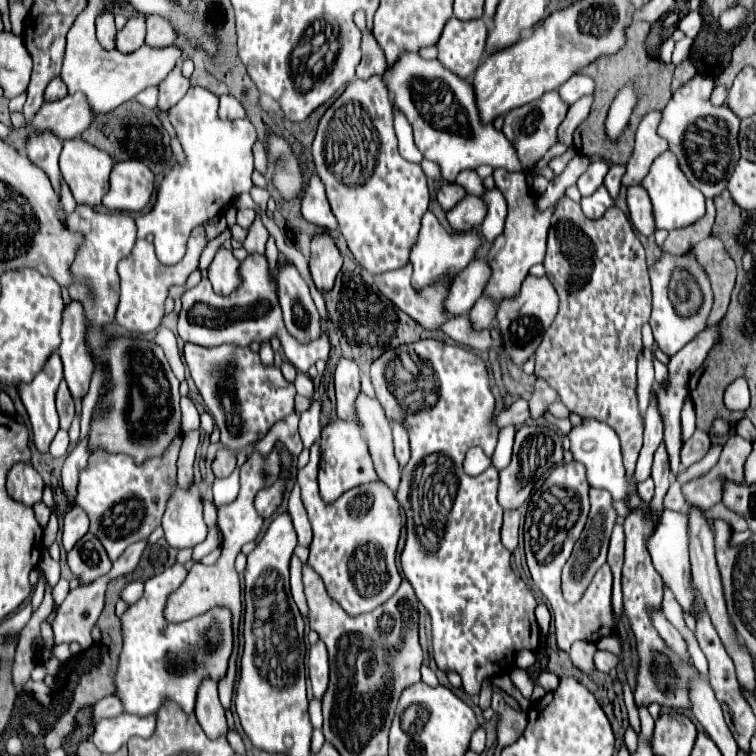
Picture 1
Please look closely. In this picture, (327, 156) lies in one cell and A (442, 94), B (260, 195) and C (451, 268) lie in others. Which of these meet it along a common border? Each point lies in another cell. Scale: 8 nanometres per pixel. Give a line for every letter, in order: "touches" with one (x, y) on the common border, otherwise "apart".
A: touches (388, 90)
B: apart
C: touches (416, 236)

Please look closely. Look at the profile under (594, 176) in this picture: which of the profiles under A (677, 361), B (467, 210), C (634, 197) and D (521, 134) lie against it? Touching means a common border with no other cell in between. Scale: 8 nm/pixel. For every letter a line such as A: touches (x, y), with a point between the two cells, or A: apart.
A: apart
B: apart
C: apart
D: apart

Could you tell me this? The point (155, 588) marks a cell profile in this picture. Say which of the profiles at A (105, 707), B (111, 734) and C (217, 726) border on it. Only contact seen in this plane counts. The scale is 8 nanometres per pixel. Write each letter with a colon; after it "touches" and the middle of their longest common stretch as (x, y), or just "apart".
A: touches (119, 701)
B: touches (139, 715)
C: touches (199, 686)

